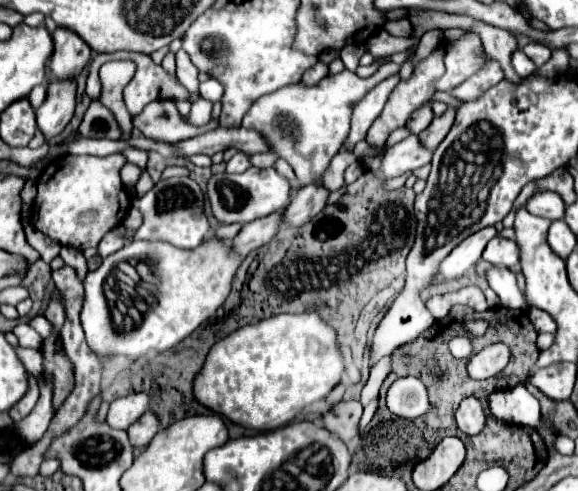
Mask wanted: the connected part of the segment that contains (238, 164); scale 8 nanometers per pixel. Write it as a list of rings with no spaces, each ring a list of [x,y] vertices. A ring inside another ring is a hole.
[[[238,151],[228,163],[226,163],[226,171],[228,173],[242,173],[250,167],[250,161],[248,161],[248,155],[244,155],[242,151]]]

